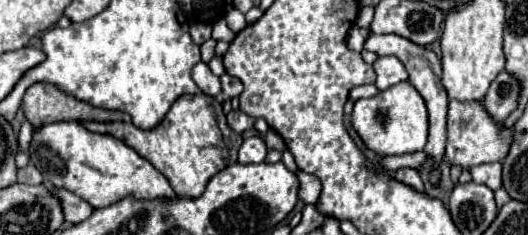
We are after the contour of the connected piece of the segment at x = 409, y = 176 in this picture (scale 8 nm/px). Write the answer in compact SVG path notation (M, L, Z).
M402 167L402 169L398 169L398 171L394 173L394 177L396 177L398 181L402 181L402 183L406 183L406 185L414 187L416 191L424 191L424 183L422 183L422 179L420 179L420 175L418 175L418 171L416 171L416 169Z

